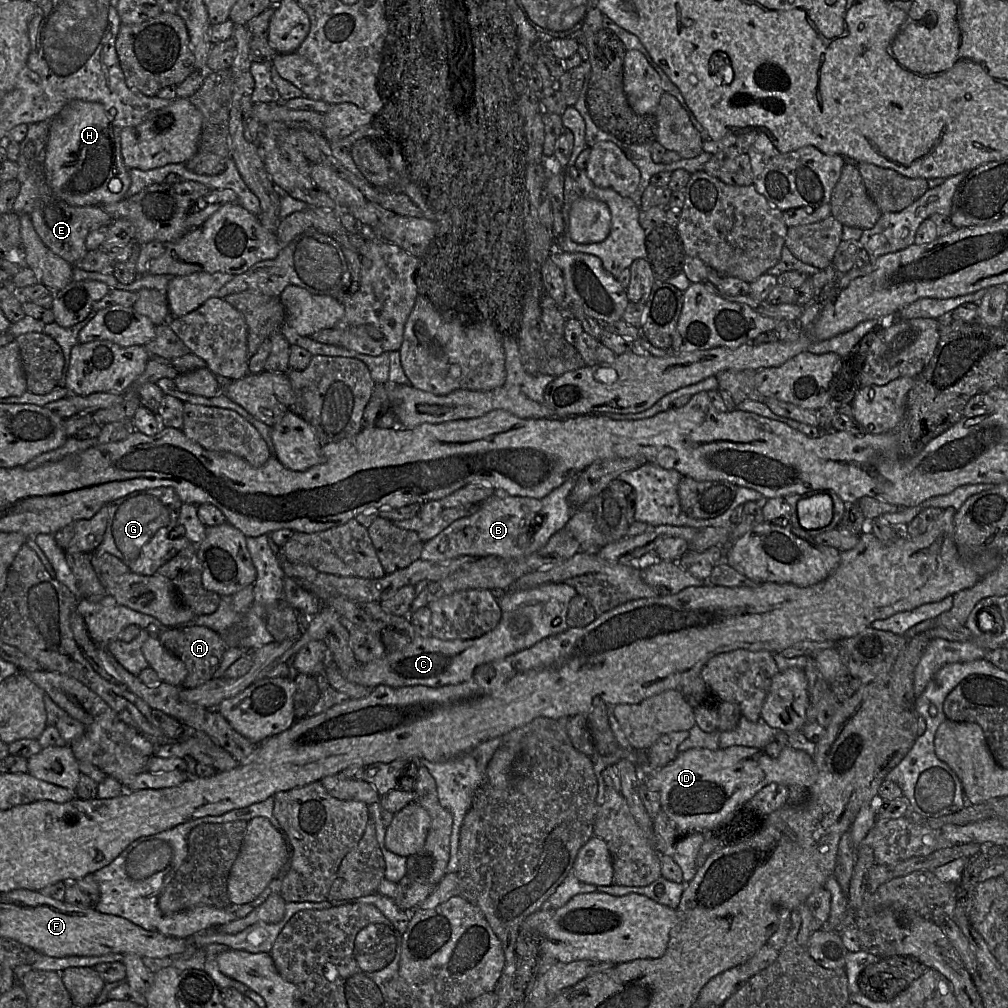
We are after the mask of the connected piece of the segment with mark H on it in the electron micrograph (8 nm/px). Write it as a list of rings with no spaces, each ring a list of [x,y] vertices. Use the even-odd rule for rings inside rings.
[[[72,100],[50,120],[42,166],[46,182],[57,197],[74,206],[115,203],[125,198],[131,177],[122,159],[119,130],[113,126],[104,106],[99,102]],[[112,178],[121,181],[120,191],[110,191],[108,184]]]

